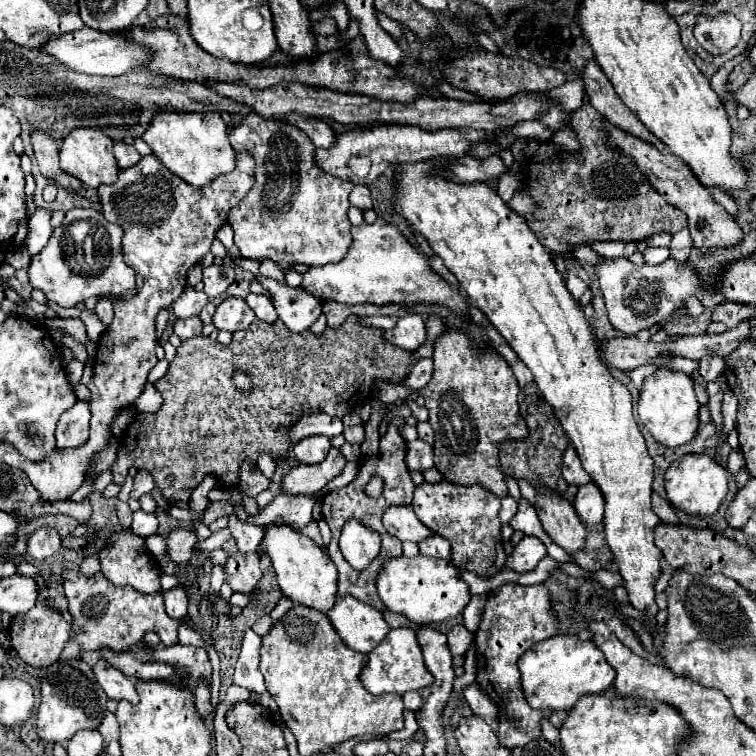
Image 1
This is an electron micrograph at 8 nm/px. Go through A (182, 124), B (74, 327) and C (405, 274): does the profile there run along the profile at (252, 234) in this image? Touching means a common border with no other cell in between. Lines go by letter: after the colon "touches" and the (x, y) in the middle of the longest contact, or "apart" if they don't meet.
A: touches (230, 141)
B: apart
C: touches (342, 257)

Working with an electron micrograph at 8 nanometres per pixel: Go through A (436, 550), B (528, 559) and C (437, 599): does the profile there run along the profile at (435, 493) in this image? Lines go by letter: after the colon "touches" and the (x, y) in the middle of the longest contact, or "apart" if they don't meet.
A: touches (448, 542)
B: touches (505, 560)
C: touches (456, 567)

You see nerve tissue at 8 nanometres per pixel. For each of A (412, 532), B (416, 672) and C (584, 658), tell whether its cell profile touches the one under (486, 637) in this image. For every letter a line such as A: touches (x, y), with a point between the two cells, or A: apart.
A: apart
B: apart
C: touches (520, 675)

